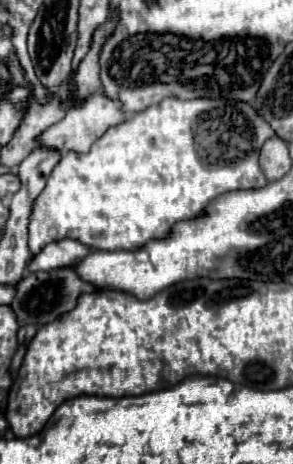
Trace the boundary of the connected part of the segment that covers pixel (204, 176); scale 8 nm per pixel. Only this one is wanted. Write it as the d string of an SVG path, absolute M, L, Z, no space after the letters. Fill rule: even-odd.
M164 98L160 104L146 108L144 112L138 112L134 116L130 116L124 124L110 128L102 138L98 138L90 152L86 154L76 154L76 152L64 152L62 160L54 166L46 188L42 190L42 194L36 198L34 208L32 208L32 216L30 216L30 228L28 228L28 245L30 252L36 254L40 252L46 244L58 240L58 238L74 238L78 242L86 242L86 246L94 246L94 250L128 250L128 248L140 248L142 244L146 244L150 238L166 238L166 234L170 234L172 226L182 222L182 220L194 220L198 218L206 206L218 198L220 194L226 192L234 192L234 190L254 190L254 188L262 188L268 184L266 176L262 174L260 166L258 166L258 152L264 144L264 140L268 140L270 136L274 136L272 128L254 112L254 108L250 104L244 102L228 102L228 100L210 100L210 98L196 98L196 100L178 100L178 98Z

